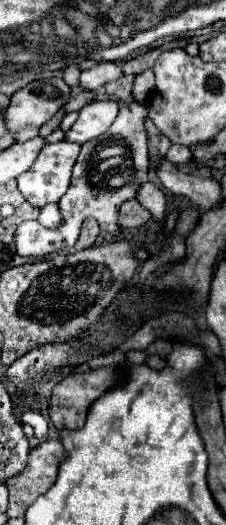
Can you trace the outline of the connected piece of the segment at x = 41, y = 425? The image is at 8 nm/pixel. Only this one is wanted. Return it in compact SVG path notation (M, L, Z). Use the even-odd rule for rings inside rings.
M33 409L25 411L23 413L23 423L29 423L35 429L35 437L39 441L47 439L47 419L39 411L33 411Z

